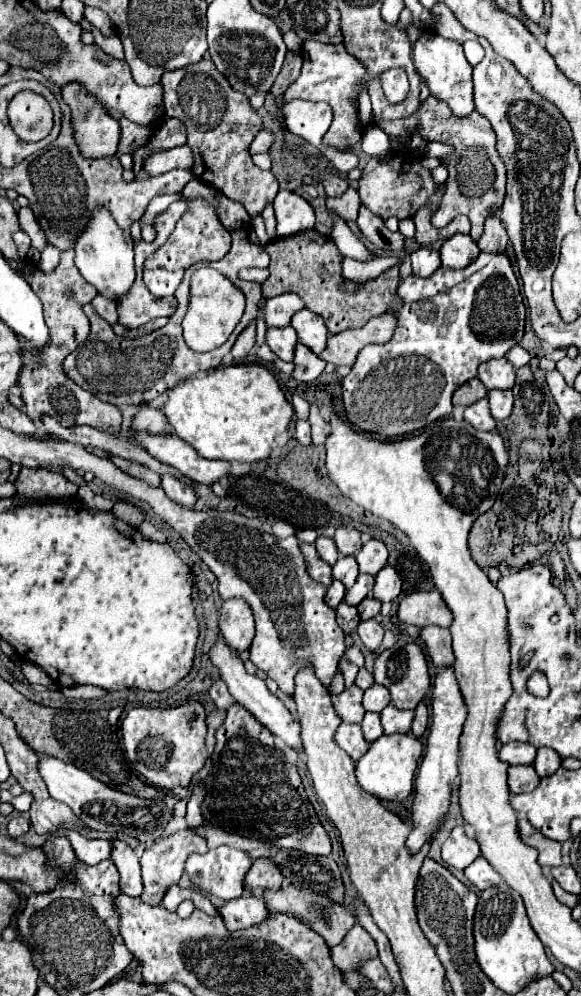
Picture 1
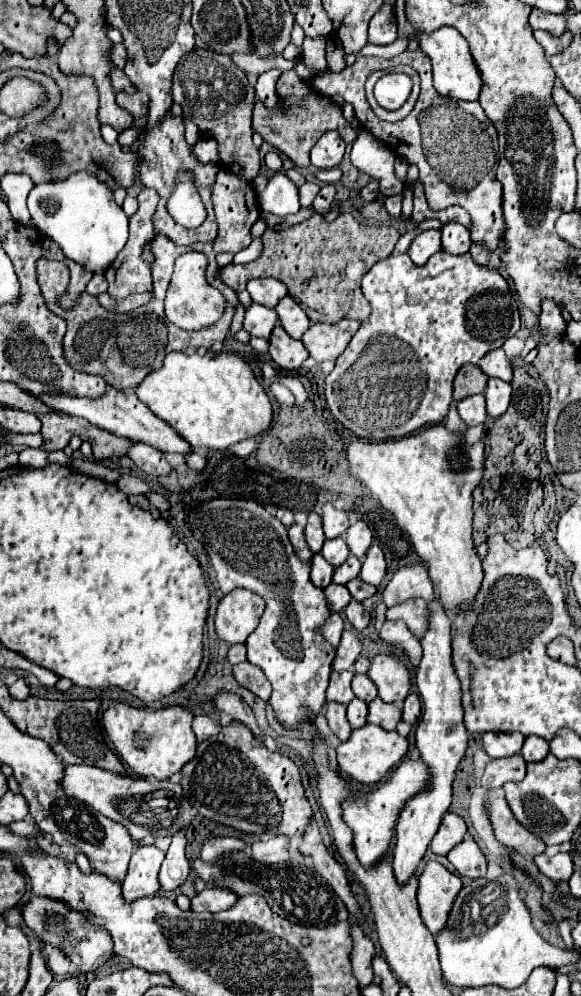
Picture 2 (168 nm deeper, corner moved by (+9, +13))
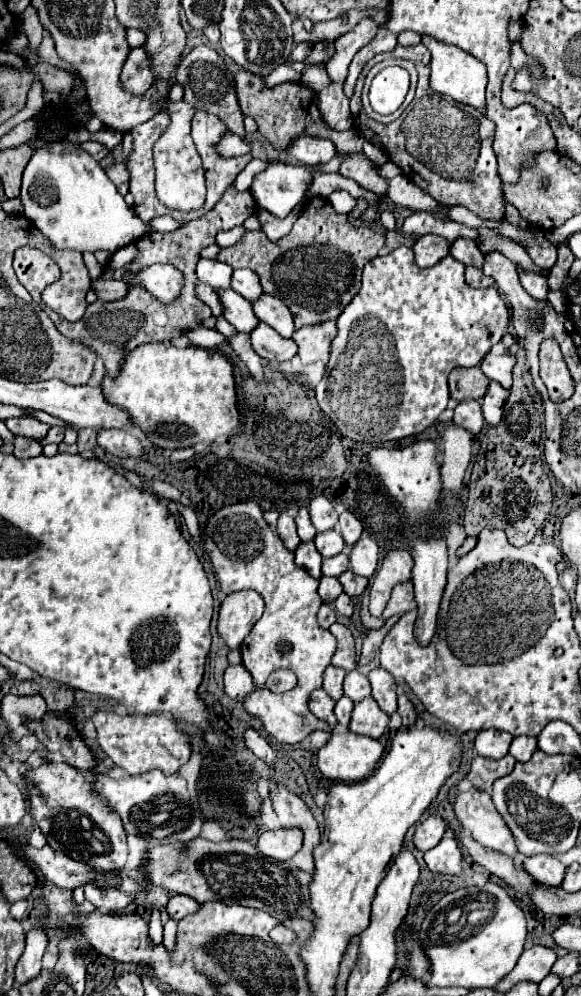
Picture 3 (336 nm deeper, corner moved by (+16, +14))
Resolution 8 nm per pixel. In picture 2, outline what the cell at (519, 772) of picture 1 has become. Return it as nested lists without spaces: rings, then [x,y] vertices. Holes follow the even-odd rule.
[[[521,754],[509,756],[509,758],[499,758],[499,760],[491,760],[485,766],[485,774],[481,778],[483,788],[491,790],[491,788],[499,788],[505,782],[515,782],[515,780],[523,780],[525,778],[525,760]]]

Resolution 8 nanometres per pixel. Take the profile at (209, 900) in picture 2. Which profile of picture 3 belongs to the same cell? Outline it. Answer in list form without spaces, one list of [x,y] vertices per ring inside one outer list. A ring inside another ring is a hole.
[[[174,895],[174,897],[170,897],[170,901],[168,901],[168,905],[166,905],[166,911],[168,911],[168,915],[170,915],[174,921],[180,921],[182,917],[194,913],[198,907],[200,907],[200,903],[192,901],[190,897]]]

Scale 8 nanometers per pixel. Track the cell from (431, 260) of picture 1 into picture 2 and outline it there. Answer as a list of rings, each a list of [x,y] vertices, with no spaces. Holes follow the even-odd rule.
[[[425,230],[421,232],[409,246],[407,254],[409,258],[417,264],[423,266],[435,252],[441,250],[441,238],[439,238],[439,230]]]

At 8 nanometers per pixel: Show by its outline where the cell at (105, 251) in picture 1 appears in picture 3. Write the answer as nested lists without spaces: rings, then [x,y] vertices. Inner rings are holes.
[[[58,119],[38,121],[36,139],[42,141],[42,147],[34,149],[32,159],[24,169],[20,193],[24,217],[28,217],[56,249],[76,249],[80,253],[106,249],[114,253],[116,249],[138,241],[150,227],[126,205],[100,163],[80,145],[66,141],[68,131],[70,127]]]

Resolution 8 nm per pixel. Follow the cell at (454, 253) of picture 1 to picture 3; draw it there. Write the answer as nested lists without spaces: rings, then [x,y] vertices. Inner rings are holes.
[[[458,237],[452,243],[452,257],[464,265],[472,265],[478,269],[482,269],[482,265],[484,265],[484,253],[478,249],[478,245],[474,241],[470,241],[466,237]]]

